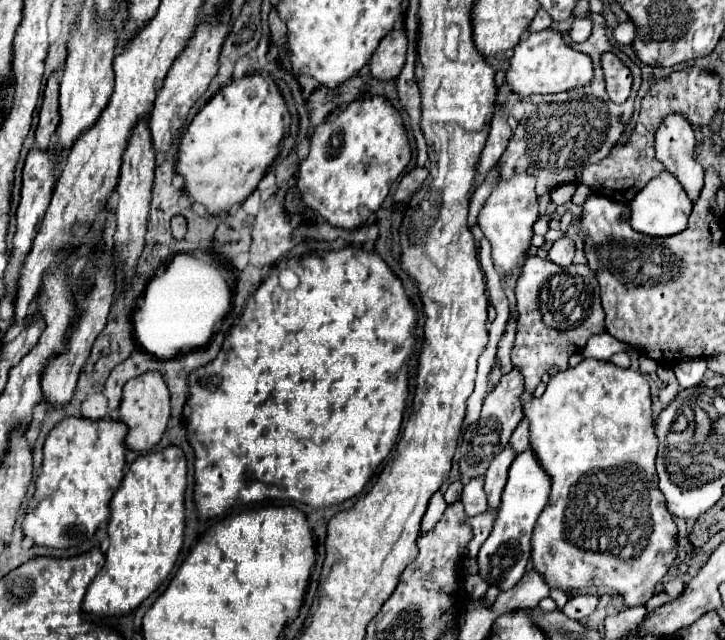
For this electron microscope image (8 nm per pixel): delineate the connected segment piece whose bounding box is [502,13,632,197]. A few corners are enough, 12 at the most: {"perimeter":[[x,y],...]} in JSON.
{"perimeter":[[602,15],[574,45],[594,83],[524,97],[502,179],[536,193],[578,183],[618,143],[632,109],[610,101],[600,57],[614,51]]}

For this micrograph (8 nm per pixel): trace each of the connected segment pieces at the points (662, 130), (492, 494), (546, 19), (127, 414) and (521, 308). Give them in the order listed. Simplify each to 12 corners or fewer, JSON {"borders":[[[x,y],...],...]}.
{"borders":[[[680,113],[656,129],[656,159],[694,201],[704,169],[696,133]],[[508,445],[486,469],[488,507],[500,505],[516,453]],[[538,9],[536,19],[530,23],[528,31],[544,31],[552,25],[550,15]],[[146,371],[124,385],[120,421],[126,445],[146,451],[170,421],[162,373]],[[526,257],[512,365],[534,393],[604,333],[596,273]]]}

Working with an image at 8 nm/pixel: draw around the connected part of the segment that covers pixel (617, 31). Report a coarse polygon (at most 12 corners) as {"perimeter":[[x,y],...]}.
{"perimeter":[[630,21],[614,27],[614,39],[632,45],[636,27]]}

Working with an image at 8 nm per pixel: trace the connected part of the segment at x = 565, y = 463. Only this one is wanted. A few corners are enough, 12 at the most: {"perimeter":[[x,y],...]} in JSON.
{"perimeter":[[584,359],[524,403],[558,589],[648,603],[676,559],[644,375]]}

